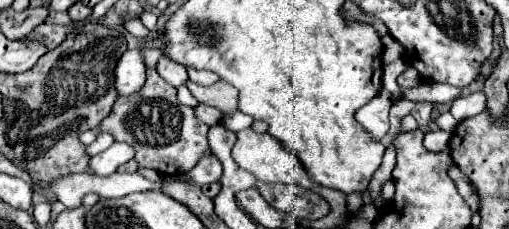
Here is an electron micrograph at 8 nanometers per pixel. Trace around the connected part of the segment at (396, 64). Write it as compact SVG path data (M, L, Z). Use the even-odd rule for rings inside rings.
M399 58L384 67L382 86L390 92L392 104L396 104L400 98L400 90L396 79L407 69L407 67L408 65L402 58Z

